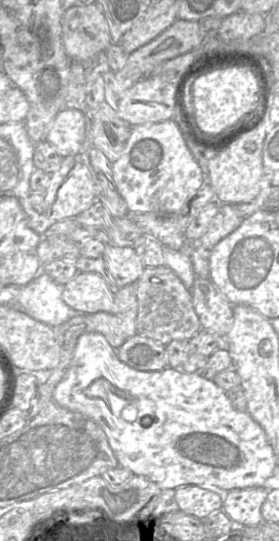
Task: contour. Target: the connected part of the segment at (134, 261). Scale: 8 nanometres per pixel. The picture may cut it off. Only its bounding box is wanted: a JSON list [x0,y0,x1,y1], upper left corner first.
[102,245,146,288]

